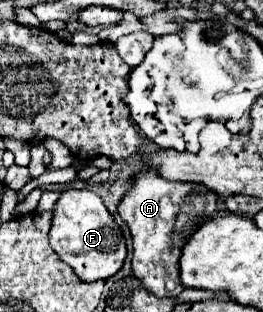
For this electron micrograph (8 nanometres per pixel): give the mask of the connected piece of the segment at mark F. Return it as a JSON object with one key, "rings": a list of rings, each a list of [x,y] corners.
{"rings":[[[68,188],[62,192],[60,200],[54,206],[50,246],[68,266],[72,266],[78,278],[86,282],[106,280],[114,276],[126,260],[126,242],[120,226],[104,206],[102,198],[88,188]]]}

